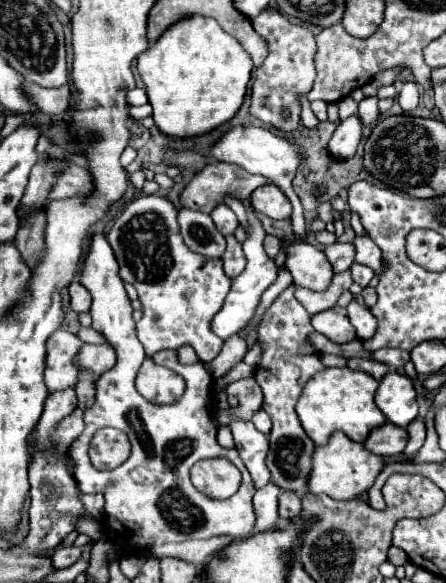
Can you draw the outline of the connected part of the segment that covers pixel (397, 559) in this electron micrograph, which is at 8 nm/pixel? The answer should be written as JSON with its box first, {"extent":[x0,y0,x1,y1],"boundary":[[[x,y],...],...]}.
{"extent":[389,547,409,567],"boundary":[[[391,547],[391,549],[389,549],[389,561],[391,561],[395,567],[399,567],[399,565],[407,565],[407,563],[409,563],[409,557],[407,557],[407,553],[405,553],[403,549]]]}

